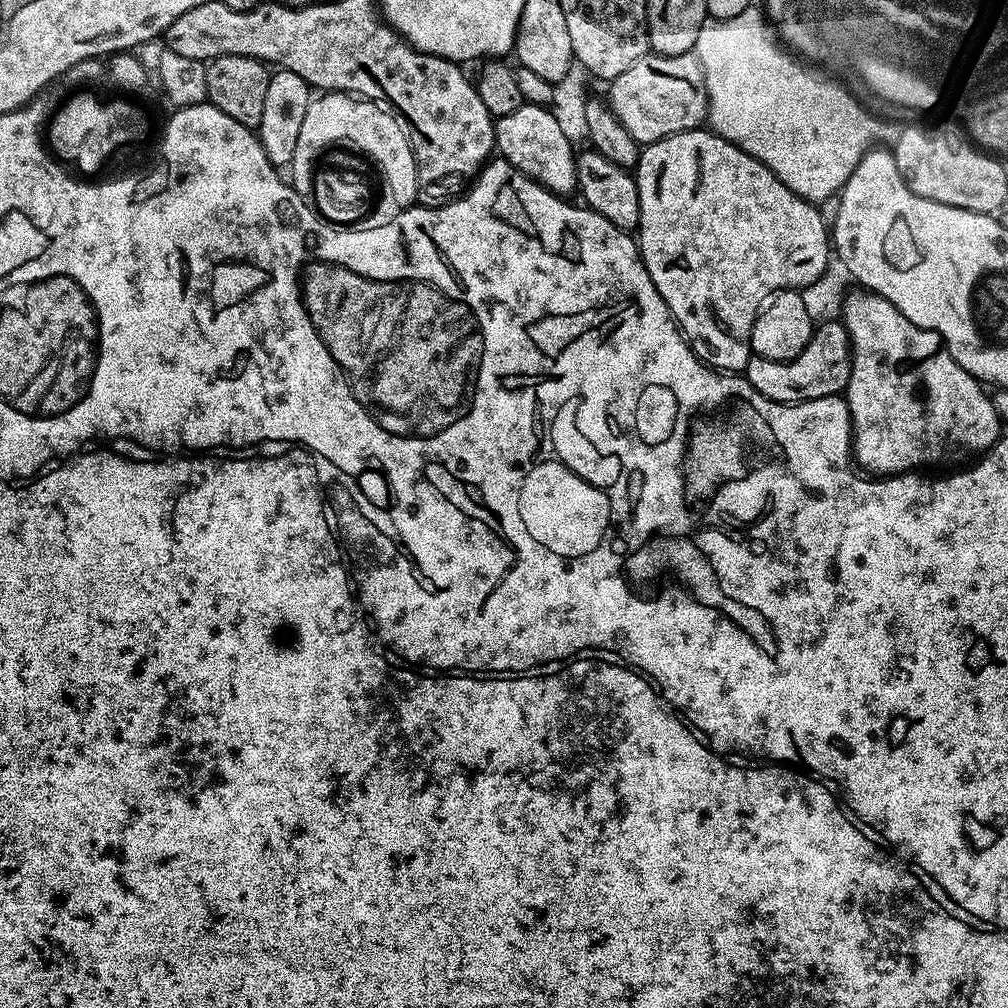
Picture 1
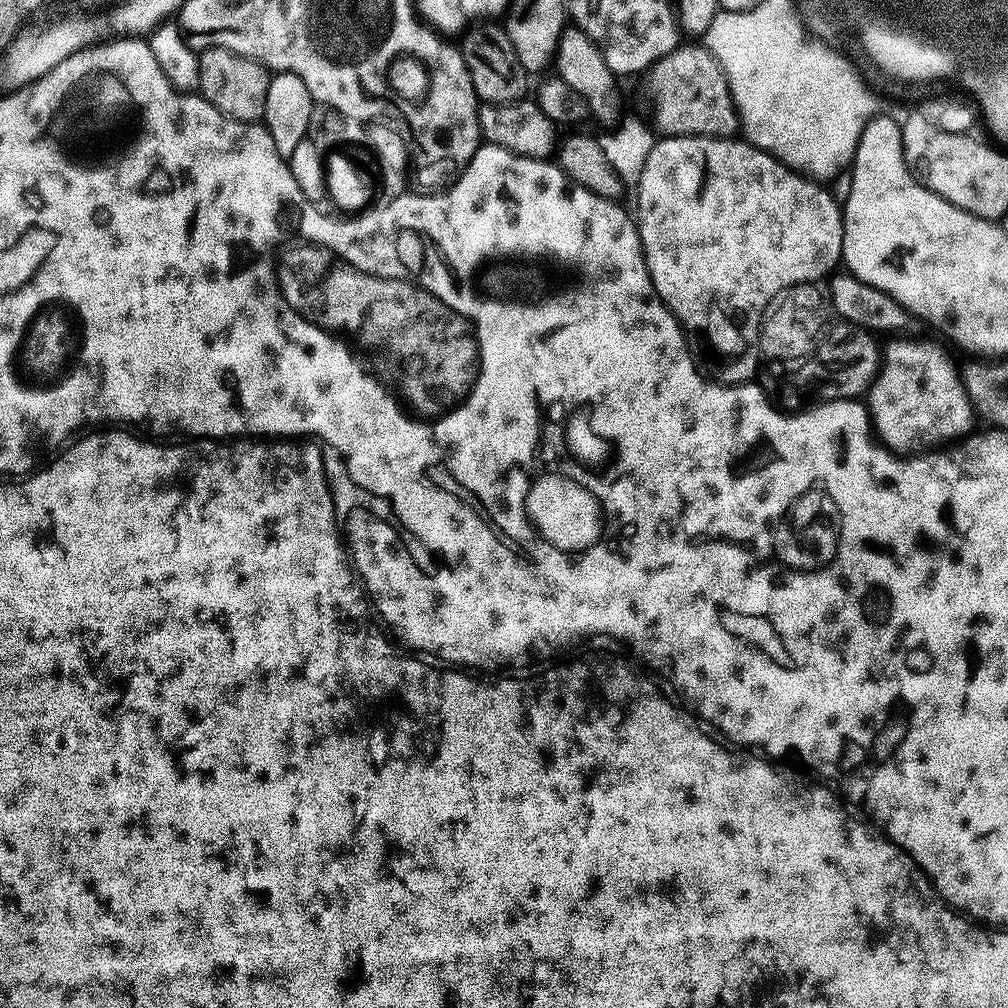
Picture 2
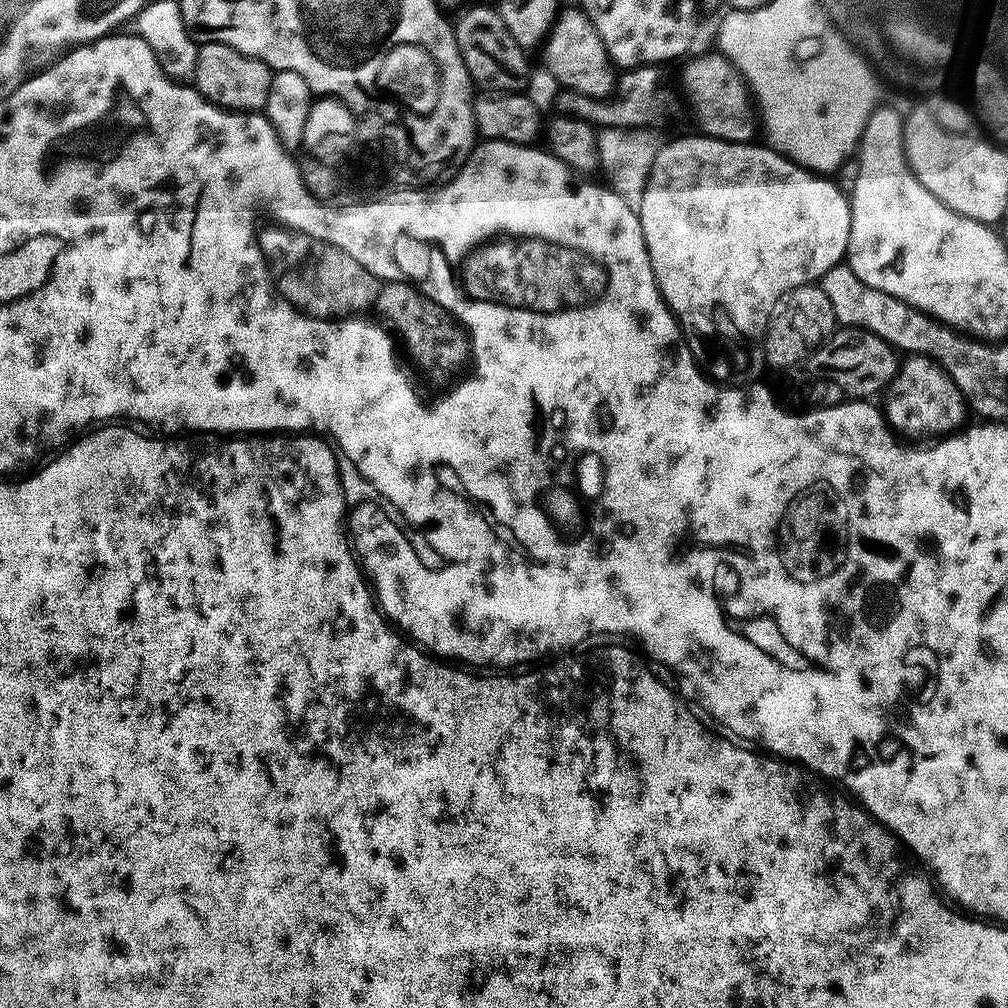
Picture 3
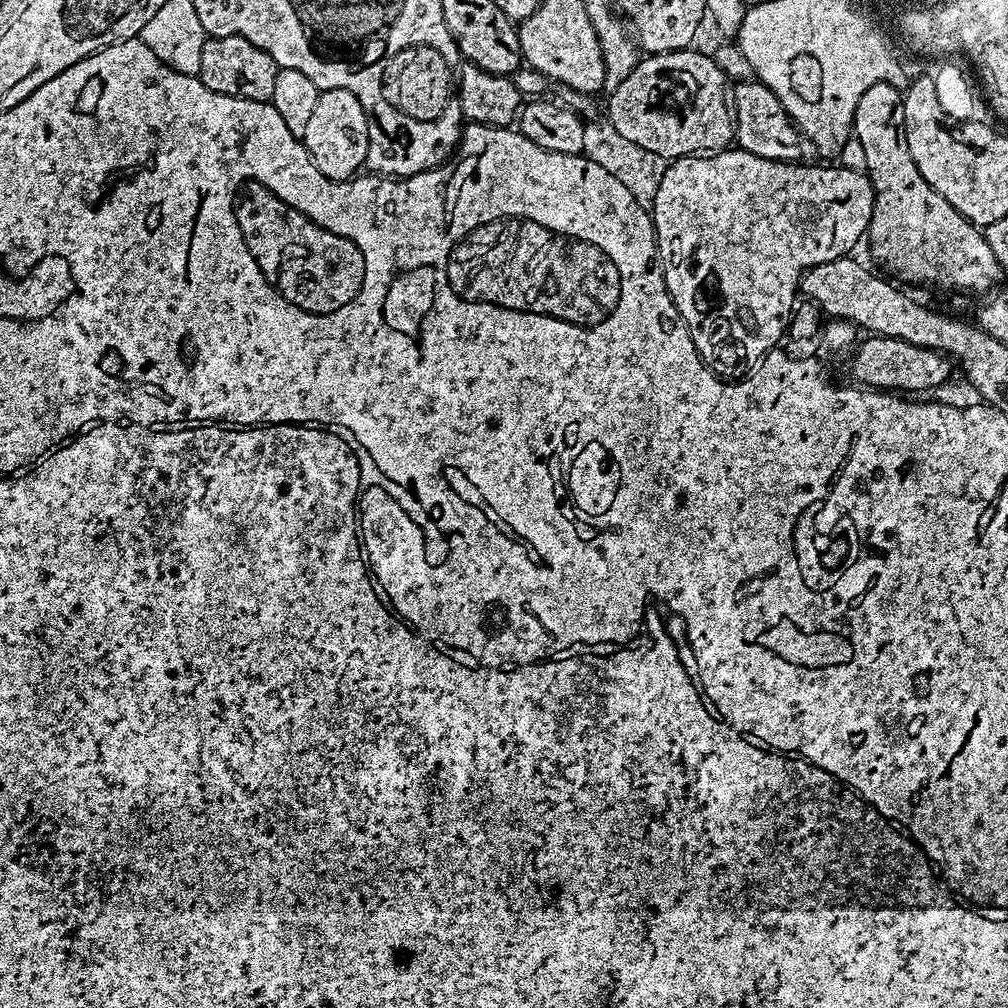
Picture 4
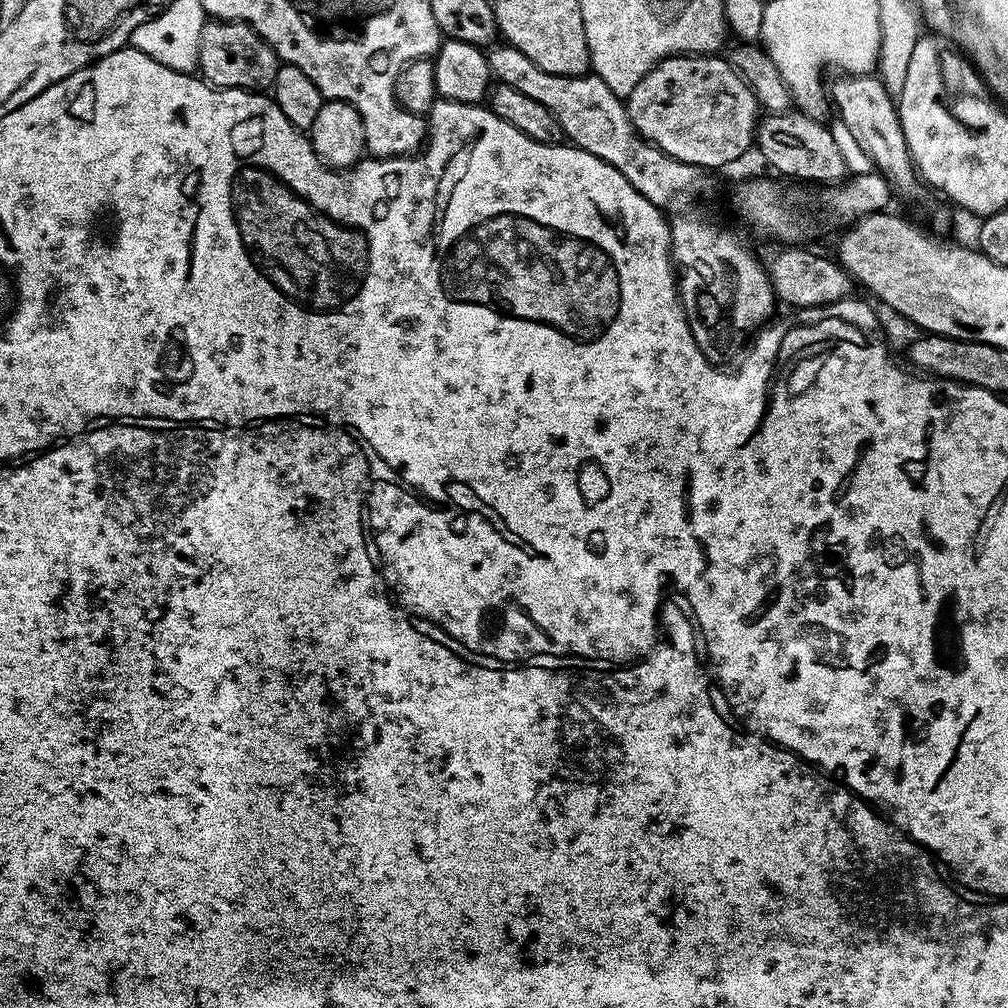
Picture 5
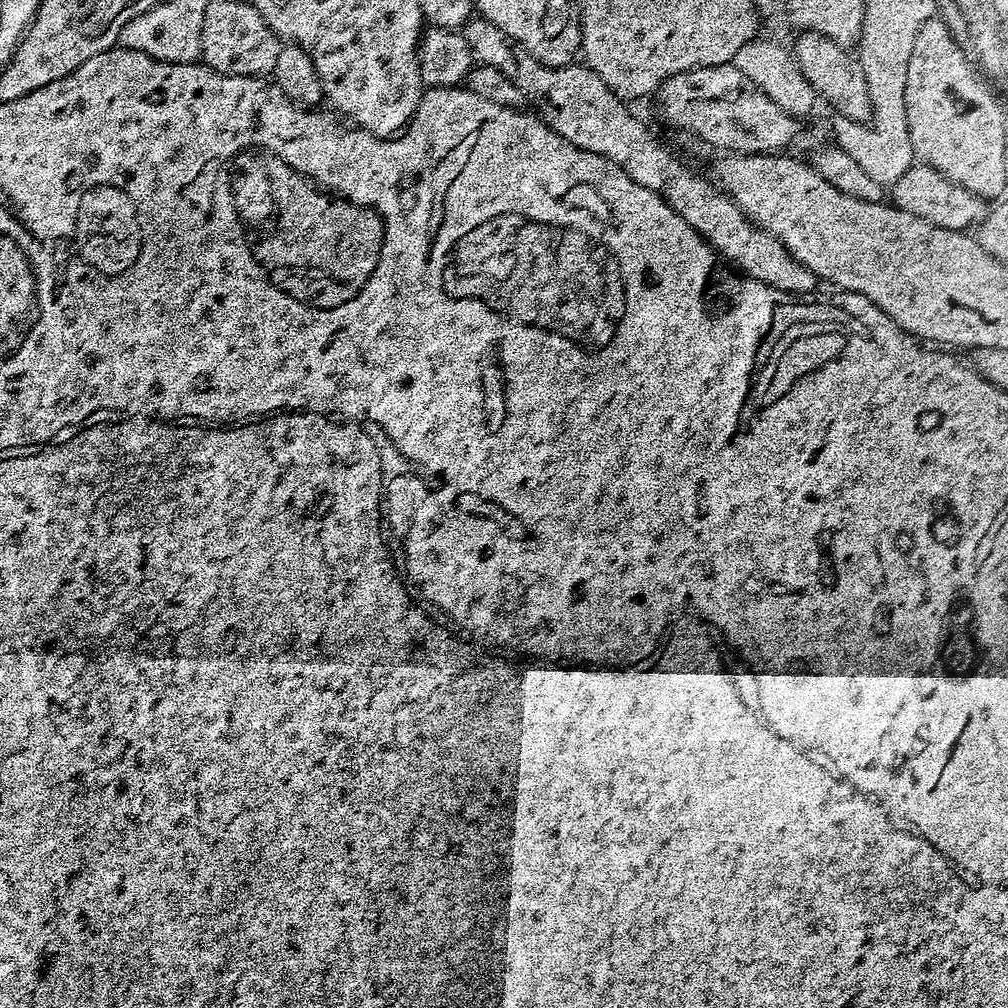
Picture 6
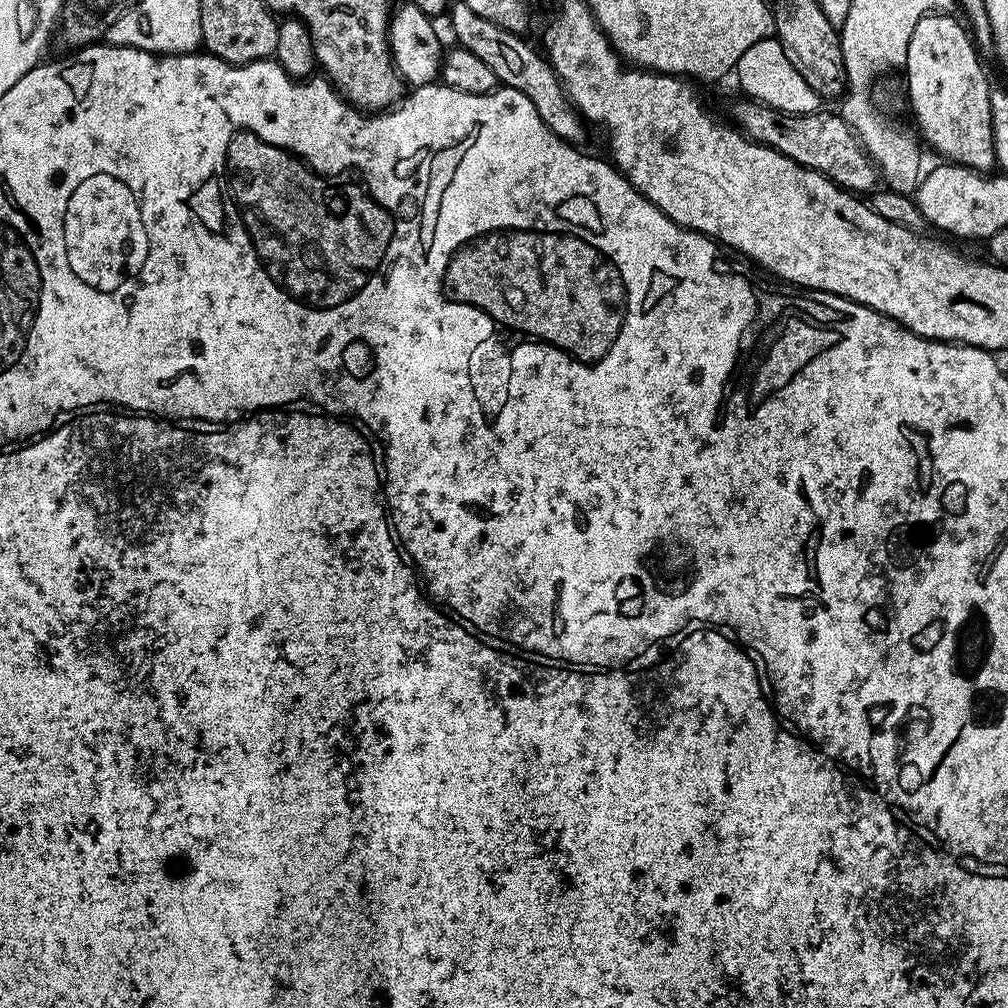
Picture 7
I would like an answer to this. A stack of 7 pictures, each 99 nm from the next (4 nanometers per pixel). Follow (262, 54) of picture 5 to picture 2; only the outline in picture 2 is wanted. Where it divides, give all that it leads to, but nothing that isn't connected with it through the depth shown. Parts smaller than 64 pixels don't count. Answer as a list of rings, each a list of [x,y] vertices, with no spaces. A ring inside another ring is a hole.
[[[208,48],[199,53],[200,86],[199,95],[203,96],[210,106],[214,106],[224,116],[238,122],[255,124],[263,121],[266,110],[266,90],[270,90],[272,76],[269,69],[257,60],[234,54],[225,48]]]

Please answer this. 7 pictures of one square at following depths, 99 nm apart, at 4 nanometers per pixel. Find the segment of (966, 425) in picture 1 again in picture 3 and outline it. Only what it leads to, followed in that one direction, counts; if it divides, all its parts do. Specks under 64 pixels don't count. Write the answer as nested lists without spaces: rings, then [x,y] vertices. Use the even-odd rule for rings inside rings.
[[[909,355],[905,360],[908,361],[905,364],[903,361],[902,369],[887,393],[886,419],[889,425],[899,433],[906,432],[910,438],[920,435],[943,438],[957,431],[965,423],[963,420],[966,413],[966,401],[958,386],[936,361],[926,356]]]

